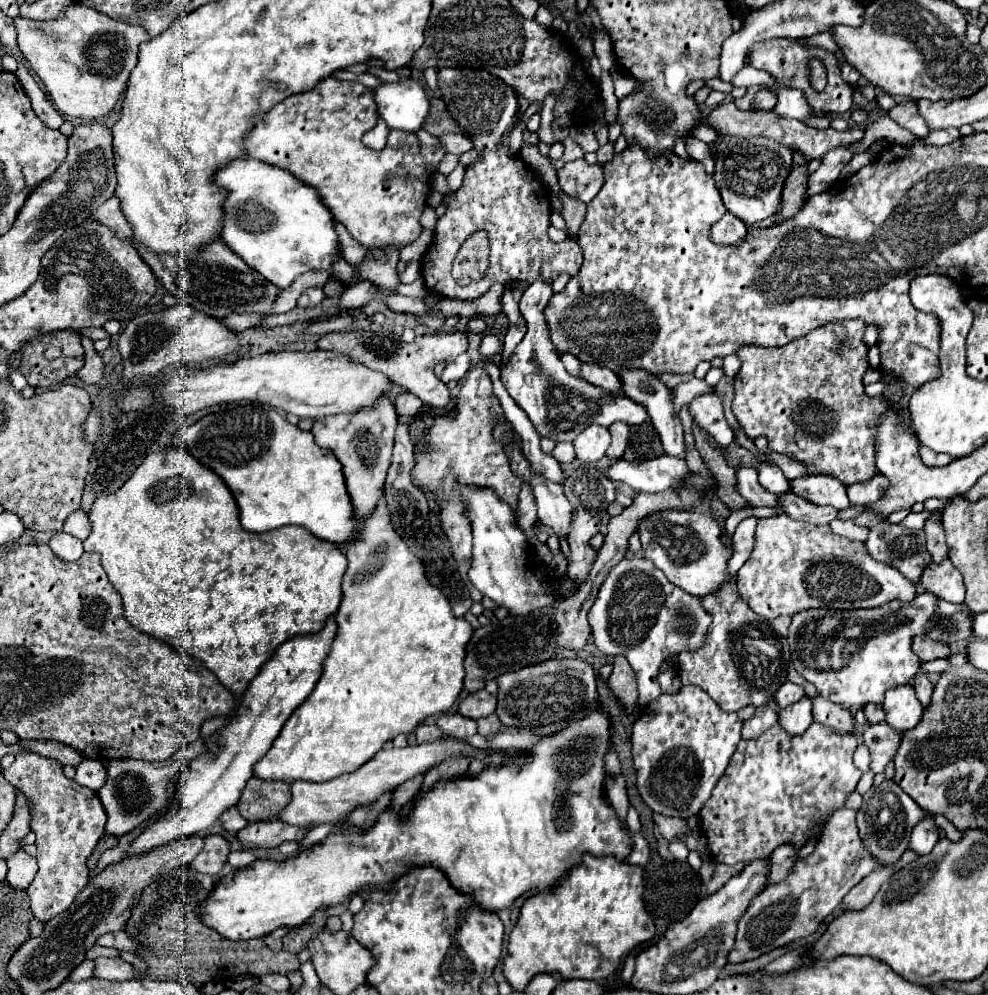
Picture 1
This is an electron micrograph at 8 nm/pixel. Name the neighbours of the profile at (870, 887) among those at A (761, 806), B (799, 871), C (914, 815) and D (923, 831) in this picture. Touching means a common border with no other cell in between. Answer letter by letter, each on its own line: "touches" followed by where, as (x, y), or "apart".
A: apart
B: touches (857, 884)
C: touches (896, 862)
D: touches (914, 851)

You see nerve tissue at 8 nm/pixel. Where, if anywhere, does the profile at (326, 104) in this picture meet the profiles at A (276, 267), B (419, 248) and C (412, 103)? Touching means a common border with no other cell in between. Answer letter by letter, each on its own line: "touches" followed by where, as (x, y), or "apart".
A: touches (295, 178)
B: touches (414, 240)
C: touches (374, 101)

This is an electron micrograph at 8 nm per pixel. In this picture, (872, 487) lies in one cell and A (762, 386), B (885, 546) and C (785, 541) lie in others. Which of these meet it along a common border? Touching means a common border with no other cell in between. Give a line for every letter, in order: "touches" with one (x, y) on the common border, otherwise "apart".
A: touches (862, 480)
B: apart
C: apart

